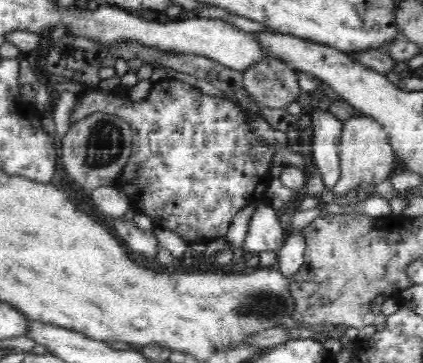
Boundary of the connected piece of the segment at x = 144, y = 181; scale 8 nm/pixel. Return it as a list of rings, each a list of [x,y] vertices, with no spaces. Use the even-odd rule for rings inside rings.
[[[166,77],[153,83],[148,96],[137,102],[129,100],[125,91],[97,88],[91,93],[81,93],[77,95],[71,110],[69,125],[99,111],[123,118],[135,136],[132,146],[135,151],[132,151],[122,172],[114,179],[114,186],[128,197],[131,205],[137,205],[138,213],[148,215],[156,227],[176,233],[188,244],[226,237],[234,217],[244,207],[257,205],[268,196],[266,192],[271,181],[267,181],[267,177],[273,163],[273,149],[261,145],[261,139],[257,141],[245,121],[243,111],[235,107],[233,99],[227,100],[215,96],[215,93],[201,93],[195,85]],[[253,145],[259,147],[257,155]]]

